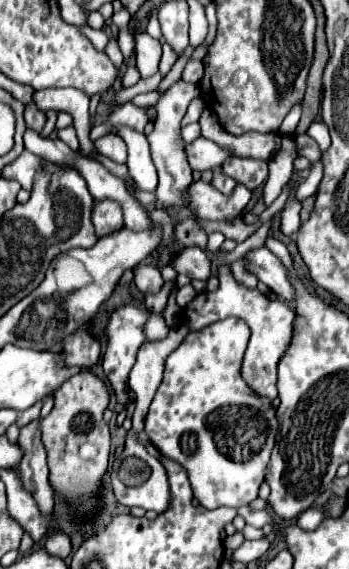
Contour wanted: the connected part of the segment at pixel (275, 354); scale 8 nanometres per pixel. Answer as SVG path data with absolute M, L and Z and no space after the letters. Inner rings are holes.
M221 266L219 282L221 284L219 284L217 292L201 292L195 296L193 304L187 304L183 308L183 320L187 320L187 326L191 332L201 330L201 328L209 326L211 322L225 320L229 316L245 320L245 324L251 330L251 338L249 338L249 346L247 346L247 352L243 358L241 376L243 376L243 380L247 380L247 386L253 392L273 400L277 396L277 388L275 388L277 362L291 340L295 312L287 306L285 300L269 300L267 296L263 296L257 290L247 290L247 288L239 286L231 276L229 266Z

